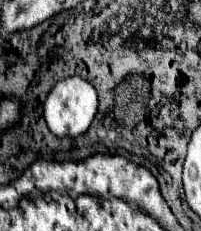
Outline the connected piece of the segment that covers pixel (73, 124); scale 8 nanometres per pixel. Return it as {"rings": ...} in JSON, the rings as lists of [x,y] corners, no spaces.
{"rings":[[[78,76],[58,82],[44,102],[44,118],[52,134],[60,138],[84,136],[98,112],[94,86]]]}

